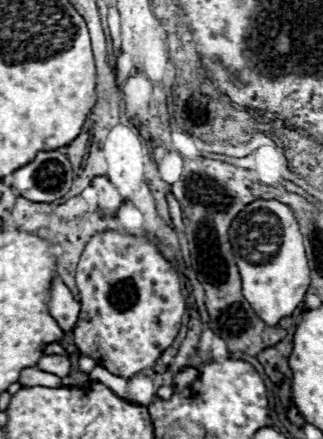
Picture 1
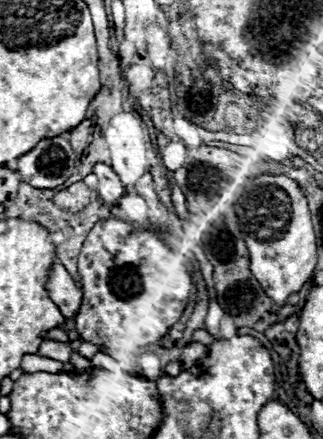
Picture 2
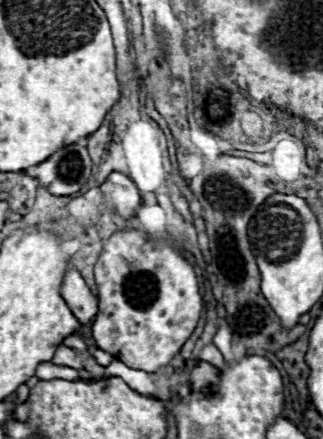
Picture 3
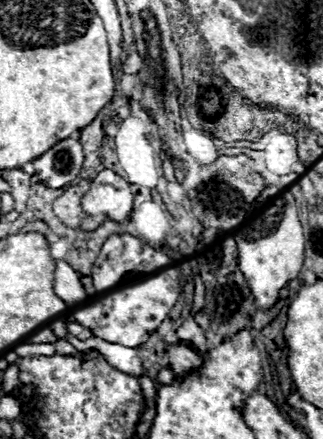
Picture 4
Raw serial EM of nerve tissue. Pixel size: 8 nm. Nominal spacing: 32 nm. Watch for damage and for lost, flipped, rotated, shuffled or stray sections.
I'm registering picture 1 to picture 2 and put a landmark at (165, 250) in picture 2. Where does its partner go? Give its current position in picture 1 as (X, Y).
(161, 262)

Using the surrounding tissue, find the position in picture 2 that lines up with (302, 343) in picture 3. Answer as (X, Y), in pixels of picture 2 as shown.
(292, 323)

